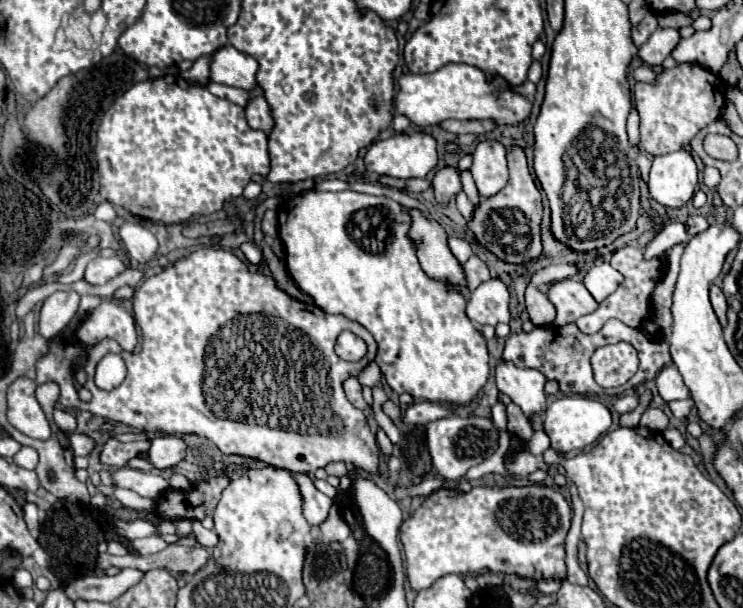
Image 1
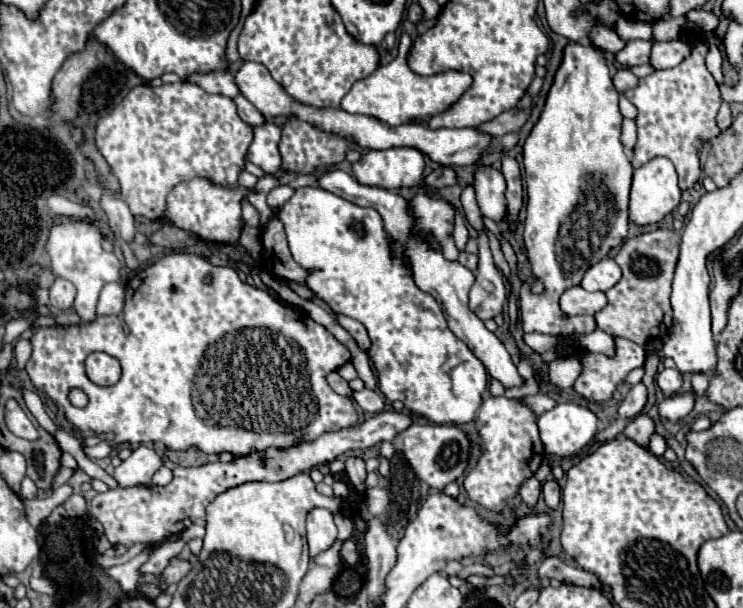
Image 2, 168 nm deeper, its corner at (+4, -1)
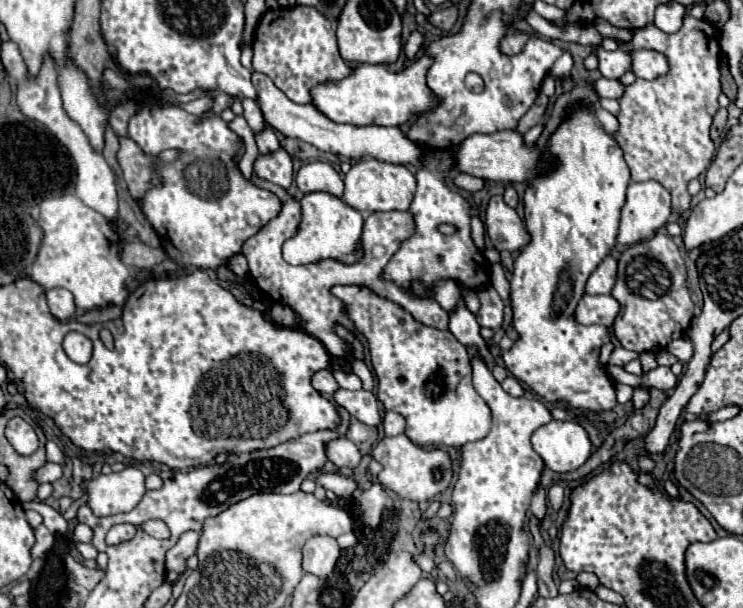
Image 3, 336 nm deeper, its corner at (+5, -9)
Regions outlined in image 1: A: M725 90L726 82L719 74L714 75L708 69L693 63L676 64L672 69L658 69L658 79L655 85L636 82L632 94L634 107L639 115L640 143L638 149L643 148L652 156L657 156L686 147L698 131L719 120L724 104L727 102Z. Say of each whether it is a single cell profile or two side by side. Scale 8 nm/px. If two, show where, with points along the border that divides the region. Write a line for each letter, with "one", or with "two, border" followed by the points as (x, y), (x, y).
A: one

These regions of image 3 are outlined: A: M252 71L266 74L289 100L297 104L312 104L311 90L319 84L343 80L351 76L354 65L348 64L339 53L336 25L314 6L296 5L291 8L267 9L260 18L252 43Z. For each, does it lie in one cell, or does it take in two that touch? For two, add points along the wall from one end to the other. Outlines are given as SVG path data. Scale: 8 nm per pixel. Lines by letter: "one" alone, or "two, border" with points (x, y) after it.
A: one

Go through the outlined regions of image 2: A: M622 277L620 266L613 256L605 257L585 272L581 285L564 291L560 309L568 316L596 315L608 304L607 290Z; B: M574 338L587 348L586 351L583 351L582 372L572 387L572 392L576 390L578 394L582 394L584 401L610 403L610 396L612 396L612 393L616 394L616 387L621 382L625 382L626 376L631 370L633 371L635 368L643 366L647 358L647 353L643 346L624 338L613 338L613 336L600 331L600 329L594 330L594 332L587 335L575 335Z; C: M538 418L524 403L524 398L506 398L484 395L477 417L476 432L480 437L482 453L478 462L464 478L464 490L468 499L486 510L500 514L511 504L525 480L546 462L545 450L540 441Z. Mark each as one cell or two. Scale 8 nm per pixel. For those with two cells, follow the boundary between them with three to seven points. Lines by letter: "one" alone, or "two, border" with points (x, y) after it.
A: two, border (581, 284), (590, 291), (604, 291), (606, 293)
B: two, border (614, 338), (614, 355), (612, 357), (603, 353), (586, 350)
C: one

